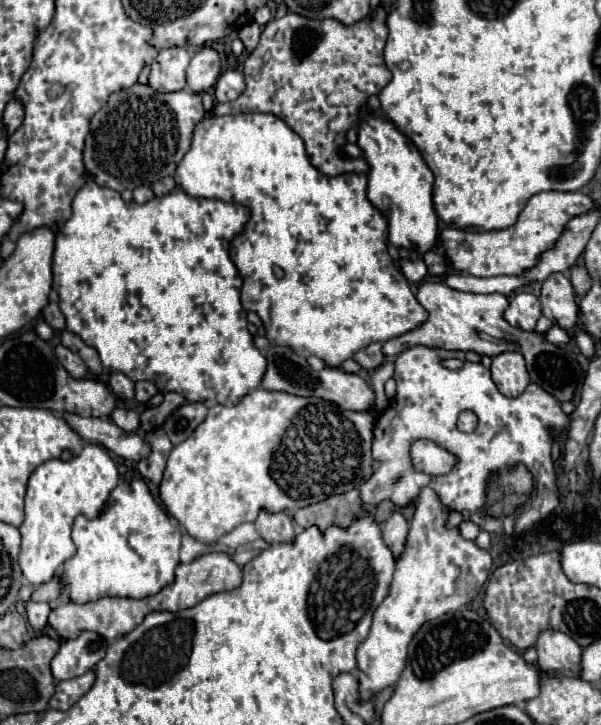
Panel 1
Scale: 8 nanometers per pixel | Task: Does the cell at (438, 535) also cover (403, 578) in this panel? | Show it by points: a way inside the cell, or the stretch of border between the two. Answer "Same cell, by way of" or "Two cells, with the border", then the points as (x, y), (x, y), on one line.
Same cell, by way of (404, 578)

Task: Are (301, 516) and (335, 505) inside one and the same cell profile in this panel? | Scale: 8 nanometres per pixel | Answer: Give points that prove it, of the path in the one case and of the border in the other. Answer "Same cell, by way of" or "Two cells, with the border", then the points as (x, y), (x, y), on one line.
Same cell, by way of (318, 513)

